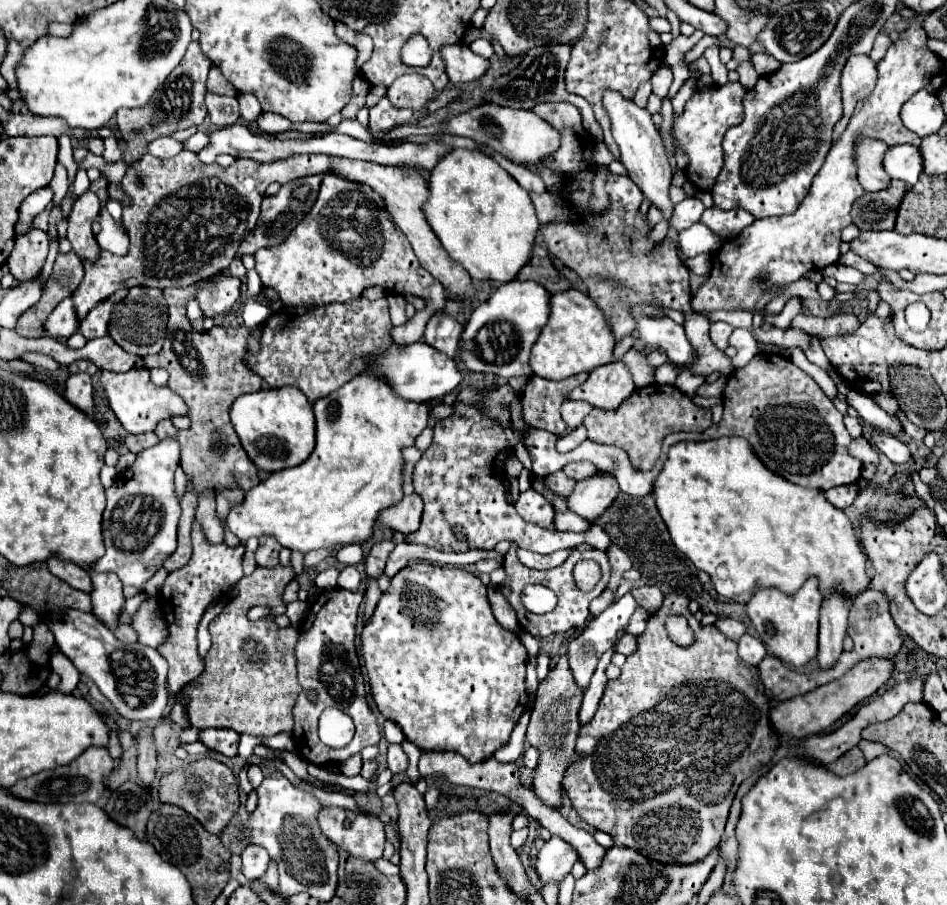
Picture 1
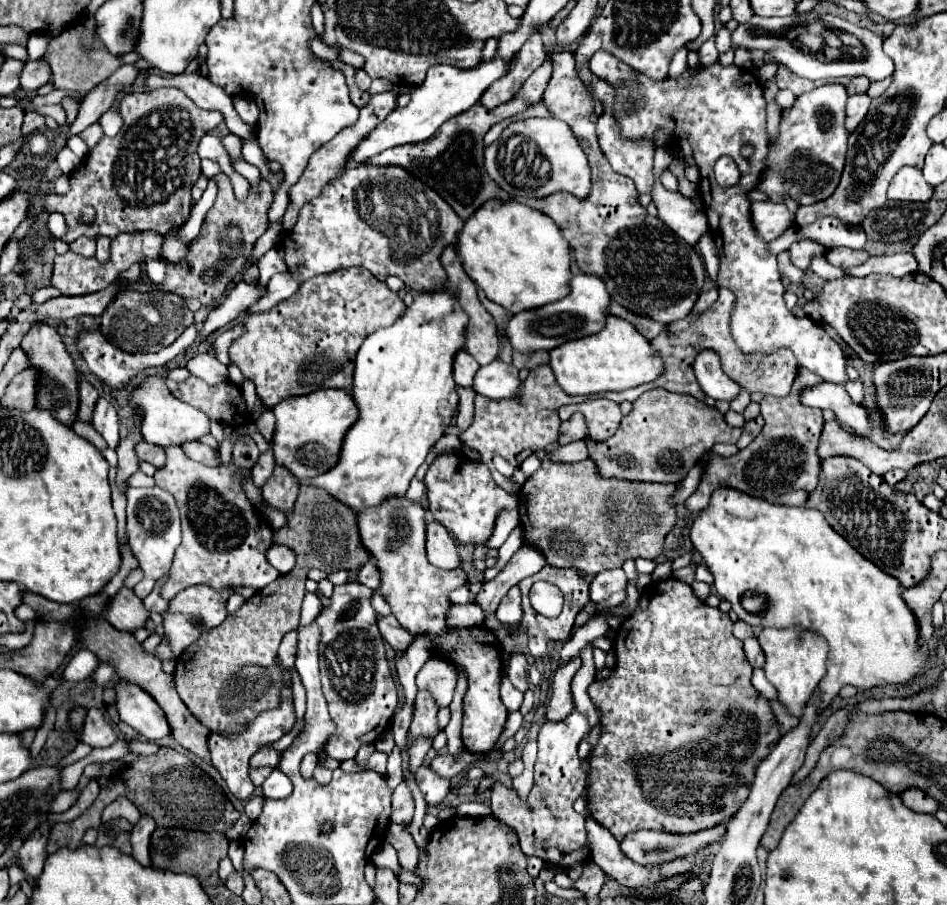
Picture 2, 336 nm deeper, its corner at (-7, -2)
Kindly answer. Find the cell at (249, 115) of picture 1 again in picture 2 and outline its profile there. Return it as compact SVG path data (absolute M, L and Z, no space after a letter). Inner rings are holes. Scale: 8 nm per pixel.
M235 97L233 103L235 103L235 109L237 109L239 117L241 117L245 123L251 123L251 125L257 123L259 109L257 109L257 105L255 105L251 99L247 99L247 97Z

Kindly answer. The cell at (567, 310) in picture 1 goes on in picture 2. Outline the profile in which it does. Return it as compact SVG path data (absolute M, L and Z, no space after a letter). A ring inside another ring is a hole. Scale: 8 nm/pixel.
M613 315L607 317L603 331L597 335L567 341L551 349L549 357L549 367L553 369L559 387L569 395L625 391L641 383L655 381L663 371L661 357L651 349L649 341L631 323Z

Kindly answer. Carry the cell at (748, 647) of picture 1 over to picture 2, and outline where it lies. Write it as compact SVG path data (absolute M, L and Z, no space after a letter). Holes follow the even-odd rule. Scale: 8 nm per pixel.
M751 637L751 639L745 641L745 655L747 655L749 663L751 663L755 669L757 669L757 667L763 667L763 663L765 663L765 653L763 653L763 649L759 647L759 643L757 643L755 637Z

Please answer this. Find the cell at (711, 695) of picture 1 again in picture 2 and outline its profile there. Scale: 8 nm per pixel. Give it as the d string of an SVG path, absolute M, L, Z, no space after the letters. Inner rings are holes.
M663 579L663 581L653 581L639 599L637 609L617 627L615 631L615 673L607 681L593 681L589 685L589 697L593 703L601 709L603 713L603 733L599 743L595 745L595 753L591 759L591 773L589 773L589 787L587 787L587 797L589 797L589 811L591 815L603 823L617 841L621 841L627 833L639 831L639 829L651 829L649 817L685 817L679 827L667 827L669 833L679 833L679 835L689 835L695 831L703 831L707 827L715 827L719 823L729 821L739 807L745 803L751 783L755 779L755 769L761 763L763 757L771 753L775 743L779 741L779 725L775 721L773 709L769 699L763 699L755 687L751 687L751 673L753 667L747 663L747 657L743 653L743 641L735 639L731 633L733 621L729 619L727 613L719 611L717 607L705 605L701 599L693 595L693 589L677 579Z

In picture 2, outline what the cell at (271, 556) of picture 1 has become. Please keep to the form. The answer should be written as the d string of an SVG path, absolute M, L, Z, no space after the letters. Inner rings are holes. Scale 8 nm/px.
M281 465L275 467L269 481L263 485L263 501L269 507L275 507L283 513L291 511L291 507L297 499L297 493L299 493L297 479Z

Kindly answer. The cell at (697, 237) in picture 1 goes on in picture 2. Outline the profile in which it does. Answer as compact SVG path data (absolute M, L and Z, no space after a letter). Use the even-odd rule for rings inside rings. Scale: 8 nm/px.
M829 217L829 219L819 219L811 223L809 227L791 227L787 233L783 233L779 239L767 243L769 251L773 255L785 251L791 247L793 241L799 239L815 239L825 247L851 247L851 249L861 249L865 245L865 233L861 227L851 227L843 225L839 219Z

